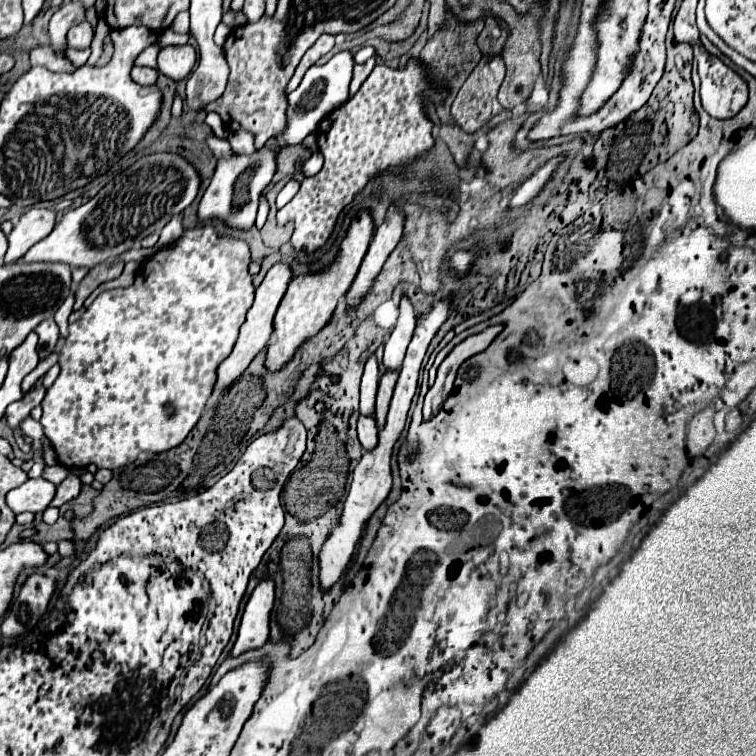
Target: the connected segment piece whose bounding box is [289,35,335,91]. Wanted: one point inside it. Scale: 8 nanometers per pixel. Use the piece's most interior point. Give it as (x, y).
(325, 42)

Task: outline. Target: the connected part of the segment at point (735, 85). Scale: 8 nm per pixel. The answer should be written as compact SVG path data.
M695 55L701 77L701 103L703 109L715 119L735 117L747 103L747 83L733 69L719 69L717 61L705 61L705 55Z

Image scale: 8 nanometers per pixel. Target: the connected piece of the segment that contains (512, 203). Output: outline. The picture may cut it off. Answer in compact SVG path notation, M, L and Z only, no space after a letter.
M549 159L547 163L545 163L545 167L541 167L537 173L533 173L529 179L525 179L521 185L517 185L515 189L513 189L513 195L511 195L511 199L509 199L509 209L513 209L513 207L523 207L523 205L527 205L527 203L531 203L541 191L543 191L543 187L547 185L547 181L553 177L553 173L557 171L557 167L563 163L565 159Z

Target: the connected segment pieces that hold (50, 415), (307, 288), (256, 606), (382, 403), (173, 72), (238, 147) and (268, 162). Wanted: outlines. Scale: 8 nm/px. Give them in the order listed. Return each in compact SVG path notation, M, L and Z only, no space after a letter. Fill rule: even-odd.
M211 225L189 229L171 247L161 249L153 257L145 259L145 263L141 263L141 269L139 269L135 283L131 287L111 289L111 291L101 293L87 307L85 315L77 323L69 325L69 337L61 349L61 355L59 355L61 373L55 379L55 383L47 389L47 393L41 401L41 407L43 407L41 425L43 425L47 439L51 441L53 449L55 449L55 453L57 453L59 463L63 463L69 469L71 467L85 467L91 463L97 467L105 467L105 469L119 469L119 467L133 463L137 459L137 455L143 451L161 453L161 451L173 449L189 435L189 431L199 421L199 415L201 415L205 401L209 399L209 395L213 391L215 371L217 371L219 363L231 353L231 349L239 337L239 327L245 323L245 313L249 311L249 307L253 303L255 287L251 283L251 275L247 271L247 265L249 265L249 247L243 239L217 237L217 231Z
M359 211L357 219L351 221L351 227L347 231L347 237L343 239L341 247L339 247L339 255L335 259L333 265L329 265L327 269L319 271L319 273L305 273L295 277L289 287L285 297L281 299L281 305L275 313L275 321L273 321L273 333L267 345L267 357L265 357L265 369L269 373L277 373L279 369L283 369L293 355L297 353L297 349L309 341L311 337L315 337L325 323L331 319L339 299L349 291L359 265L367 253L369 247L369 239L373 235L373 221L371 215L367 211Z
M263 579L251 593L245 613L241 619L237 641L231 649L231 657L237 657L245 651L259 649L269 641L269 615L275 601L275 585L269 579Z
M387 371L381 381L379 381L379 391L377 391L377 405L375 405L375 421L377 427L385 427L385 417L389 411L389 403L393 397L393 387L397 383L397 371Z
M187 43L187 45L169 45L163 47L159 51L157 63L159 63L159 71L165 73L167 77L179 81L179 79L187 79L187 75L193 71L195 67L195 49Z
M235 131L229 135L229 143L233 147L235 153L239 155L253 155L257 149L253 145L253 135L249 135L247 131Z
M269 151L269 155L253 155L253 157L233 157L229 161L217 161L215 175L205 189L197 219L221 219L225 225L249 231L255 227L255 215L257 215L257 199L263 191L263 187L271 181L275 173L275 153Z

